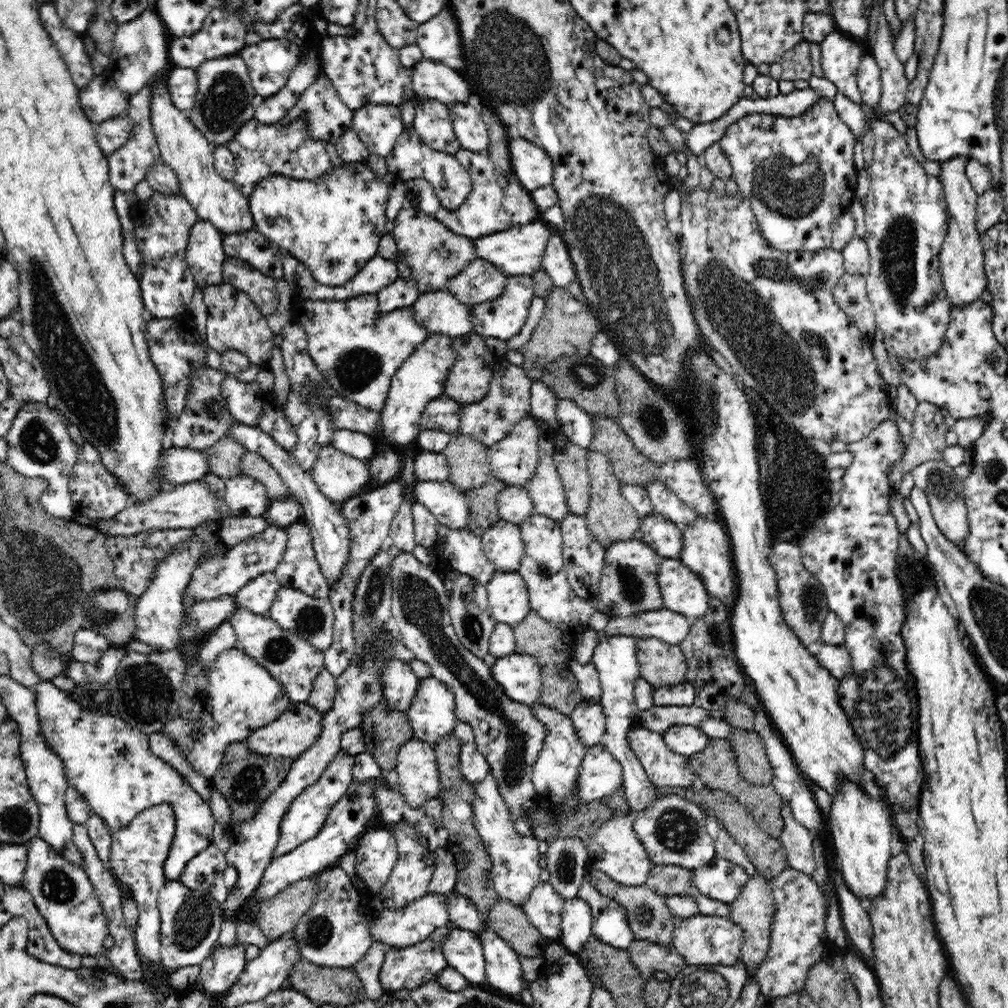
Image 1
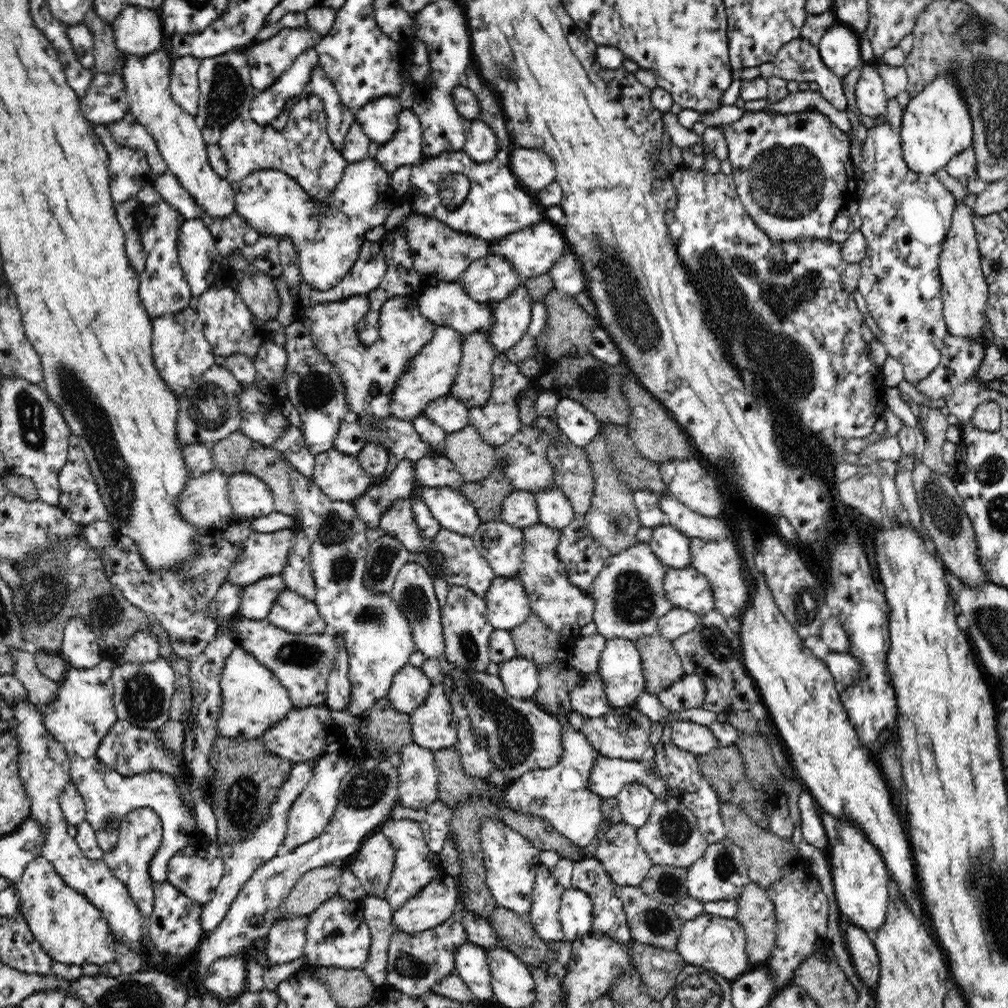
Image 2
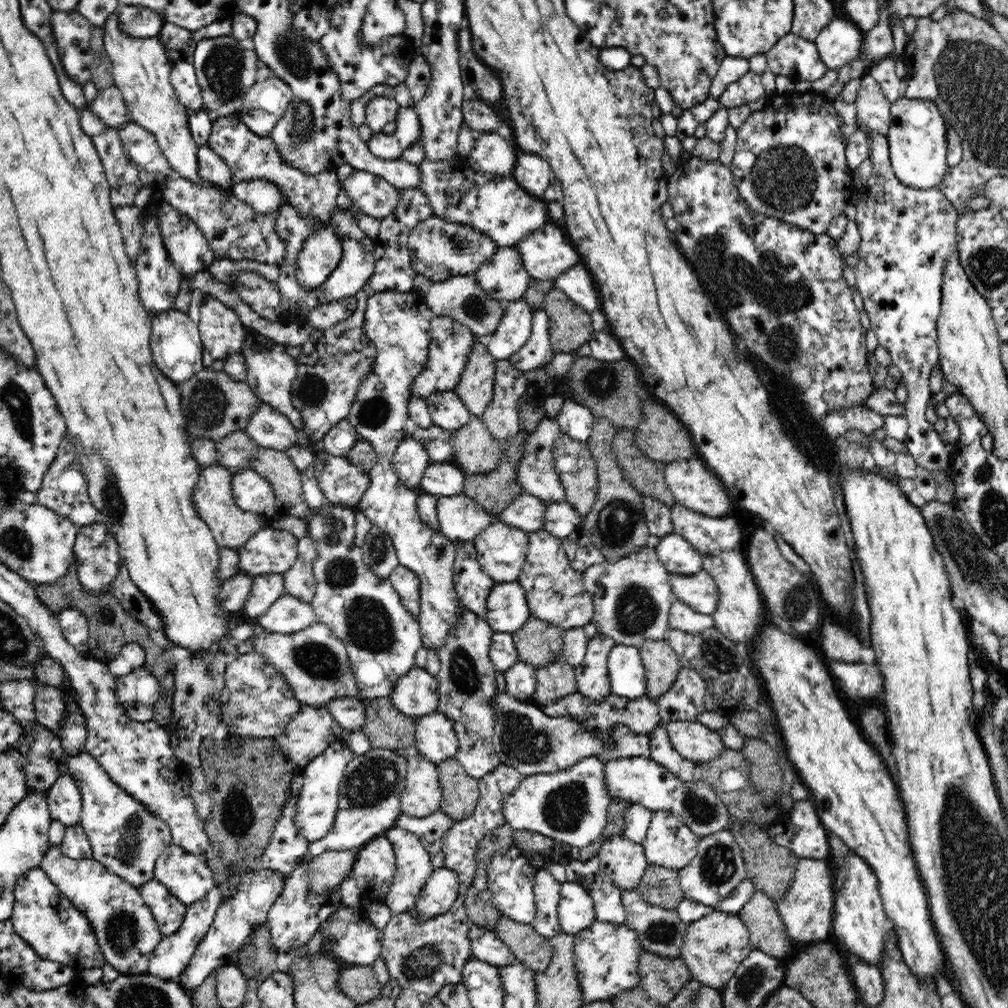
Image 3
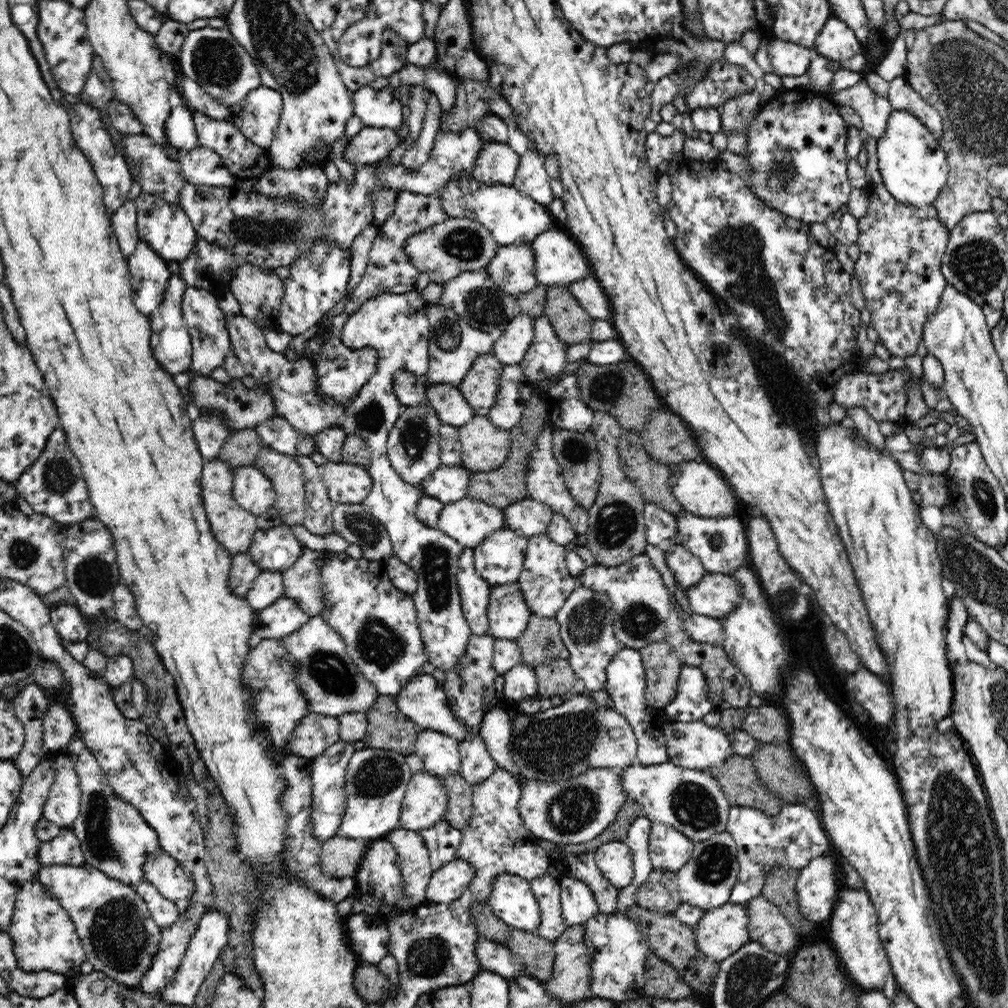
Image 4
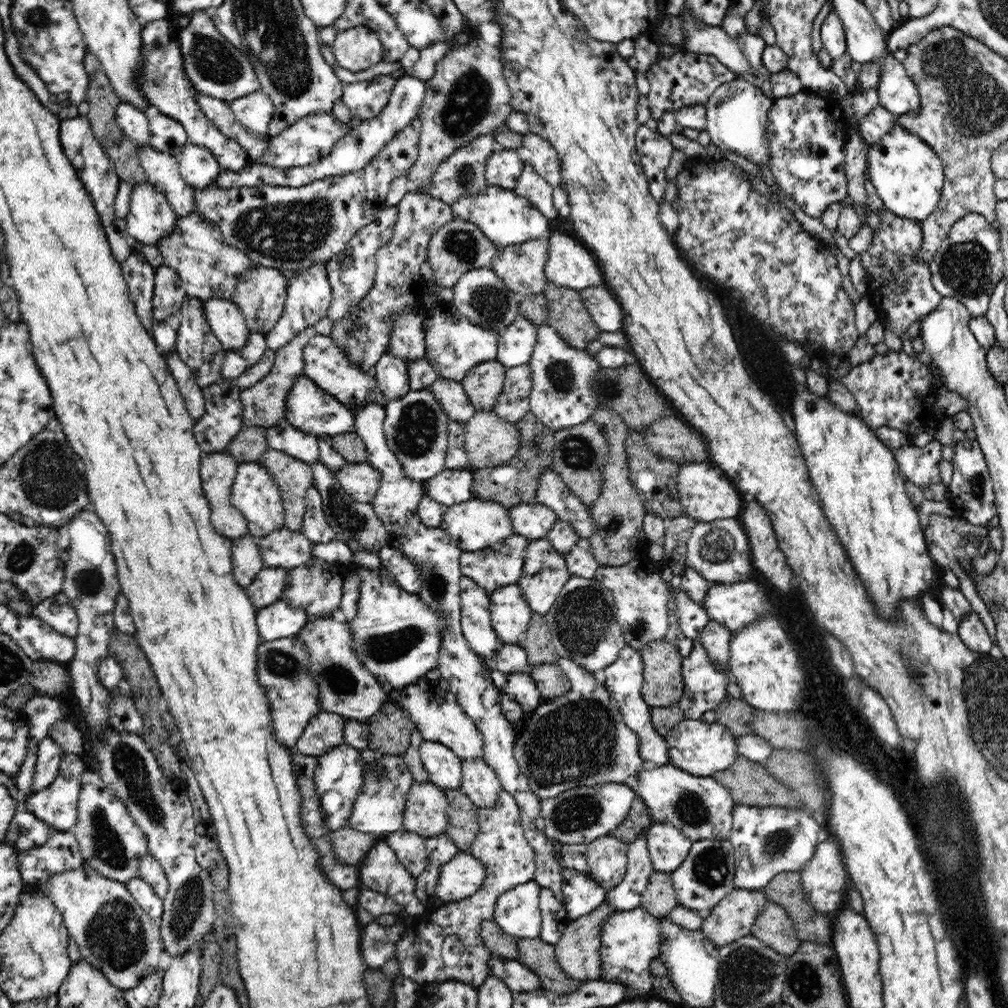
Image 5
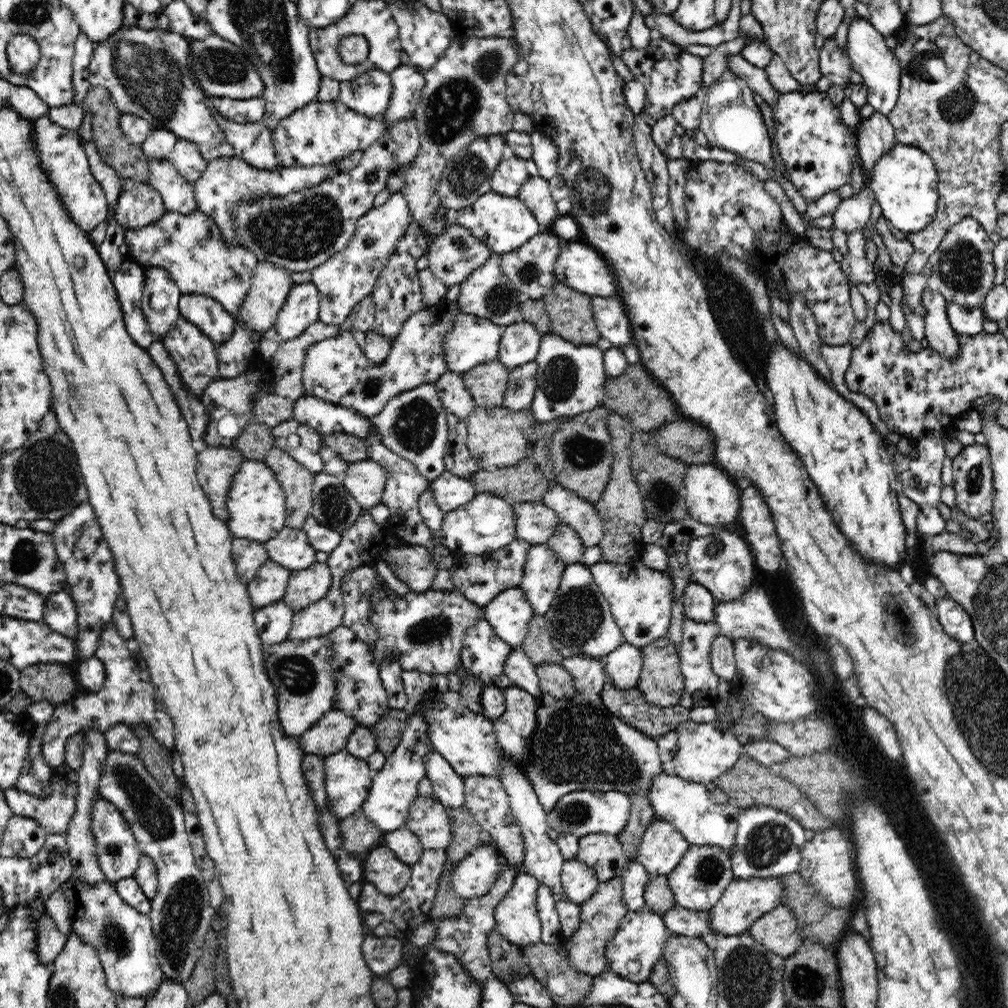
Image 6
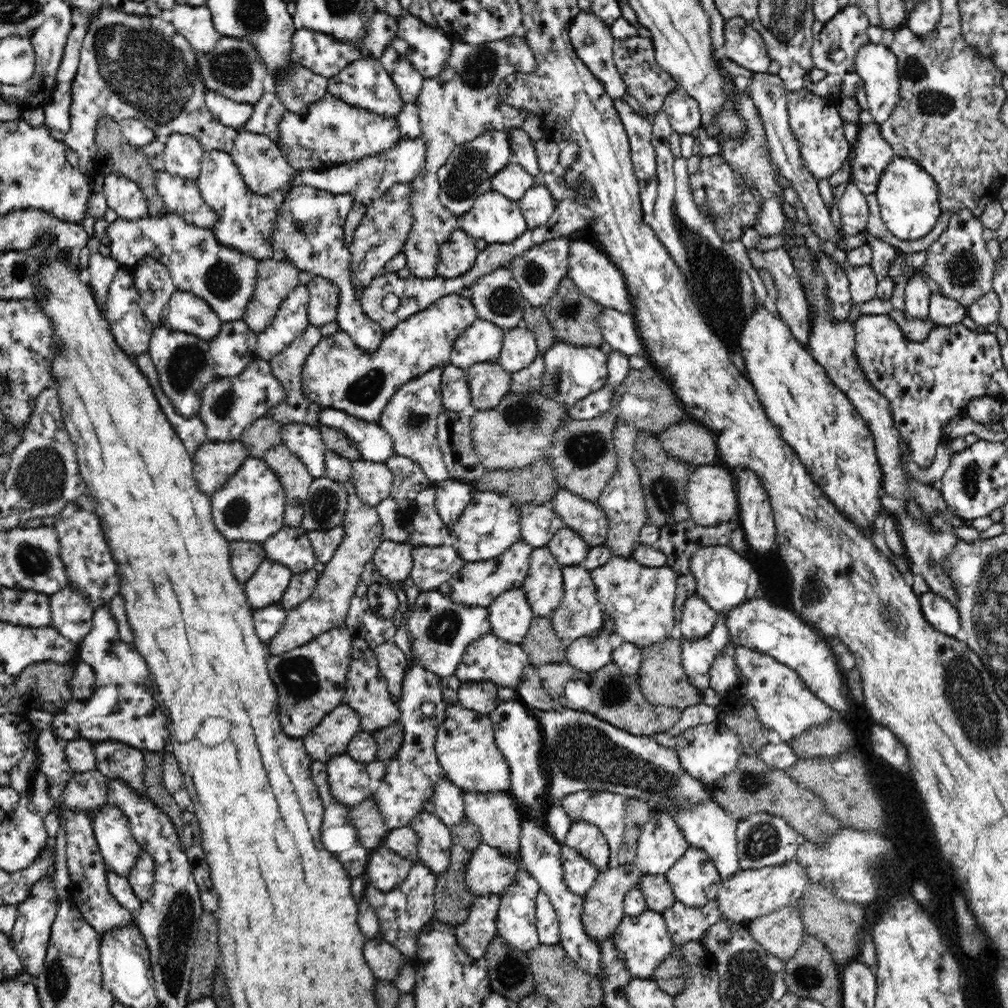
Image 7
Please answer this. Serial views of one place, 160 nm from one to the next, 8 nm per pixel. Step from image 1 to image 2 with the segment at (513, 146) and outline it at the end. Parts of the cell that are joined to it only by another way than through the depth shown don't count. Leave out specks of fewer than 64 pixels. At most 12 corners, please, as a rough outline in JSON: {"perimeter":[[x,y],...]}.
{"perimeter":[[513,146],[508,165],[534,195],[559,177],[538,149]]}

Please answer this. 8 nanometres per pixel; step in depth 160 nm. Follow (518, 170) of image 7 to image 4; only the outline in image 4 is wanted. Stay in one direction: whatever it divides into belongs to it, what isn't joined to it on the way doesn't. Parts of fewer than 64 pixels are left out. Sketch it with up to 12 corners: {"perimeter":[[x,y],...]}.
{"perimeter":[[486,143],[473,176],[510,186],[520,157],[508,143]]}

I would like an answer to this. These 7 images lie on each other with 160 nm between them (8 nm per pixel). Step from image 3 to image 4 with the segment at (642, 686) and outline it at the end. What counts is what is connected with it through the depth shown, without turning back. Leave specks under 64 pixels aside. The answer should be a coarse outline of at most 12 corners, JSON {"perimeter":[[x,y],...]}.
{"perimeter":[[639,649],[608,663],[611,708],[635,732],[639,764],[668,762],[662,723],[645,699]]}

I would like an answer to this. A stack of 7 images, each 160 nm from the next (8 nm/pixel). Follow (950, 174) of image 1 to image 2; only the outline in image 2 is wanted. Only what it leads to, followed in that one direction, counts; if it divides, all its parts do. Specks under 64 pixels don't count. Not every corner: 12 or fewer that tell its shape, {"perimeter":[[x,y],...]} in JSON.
{"perimeter":[[956,204],[939,275],[953,338],[982,342],[988,285],[973,209]]}

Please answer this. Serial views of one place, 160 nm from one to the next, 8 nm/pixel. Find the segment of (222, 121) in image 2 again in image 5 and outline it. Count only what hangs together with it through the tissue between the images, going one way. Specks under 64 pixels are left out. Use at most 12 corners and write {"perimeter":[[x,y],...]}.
{"perimeter":[[188,12],[175,36],[200,95],[229,103],[261,90],[249,57]]}

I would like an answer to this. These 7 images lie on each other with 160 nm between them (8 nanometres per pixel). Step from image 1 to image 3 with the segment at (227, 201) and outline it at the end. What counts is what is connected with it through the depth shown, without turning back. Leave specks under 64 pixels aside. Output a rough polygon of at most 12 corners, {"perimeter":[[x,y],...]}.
{"perimeter":[[101,28],[131,121],[154,135],[178,176],[198,177],[199,146],[159,37]]}

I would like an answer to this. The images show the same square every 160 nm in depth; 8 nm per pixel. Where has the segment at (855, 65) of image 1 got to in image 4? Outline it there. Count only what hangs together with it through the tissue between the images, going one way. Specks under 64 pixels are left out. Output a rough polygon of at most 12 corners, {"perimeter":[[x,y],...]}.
{"perimeter":[[832,16],[819,31],[815,50],[833,61],[862,51],[854,31]]}

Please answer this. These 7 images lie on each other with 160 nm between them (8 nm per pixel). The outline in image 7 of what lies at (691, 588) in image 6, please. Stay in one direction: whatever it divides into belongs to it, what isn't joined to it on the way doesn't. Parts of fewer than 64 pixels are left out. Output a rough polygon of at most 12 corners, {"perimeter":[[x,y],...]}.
{"perimeter":[[696,594],[686,600],[680,638],[703,639],[720,614]]}

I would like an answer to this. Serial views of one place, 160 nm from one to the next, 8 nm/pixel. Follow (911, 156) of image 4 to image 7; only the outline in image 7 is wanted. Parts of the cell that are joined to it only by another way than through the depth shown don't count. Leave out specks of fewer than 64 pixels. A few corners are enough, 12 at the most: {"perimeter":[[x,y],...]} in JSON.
{"perimeter":[[894,156],[874,192],[890,234],[924,238],[939,221],[936,181]]}

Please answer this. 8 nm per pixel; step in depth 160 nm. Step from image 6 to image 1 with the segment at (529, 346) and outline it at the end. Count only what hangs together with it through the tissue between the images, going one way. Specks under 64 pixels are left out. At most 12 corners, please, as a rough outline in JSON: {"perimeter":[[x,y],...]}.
{"perimeter":[[531,275],[509,276],[502,296],[471,306],[474,333],[510,340],[534,298]]}

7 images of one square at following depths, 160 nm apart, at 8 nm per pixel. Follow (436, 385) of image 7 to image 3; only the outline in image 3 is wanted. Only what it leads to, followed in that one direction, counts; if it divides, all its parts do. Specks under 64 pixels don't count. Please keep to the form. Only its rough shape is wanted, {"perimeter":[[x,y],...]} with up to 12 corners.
{"perimeter":[[404,432],[391,460],[401,483],[417,489],[431,464],[423,442]]}

